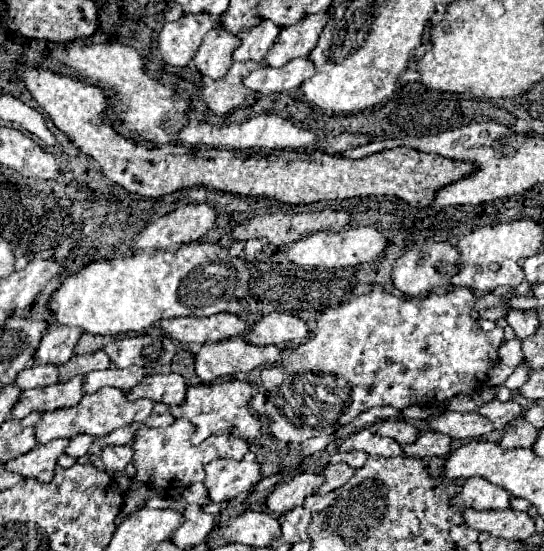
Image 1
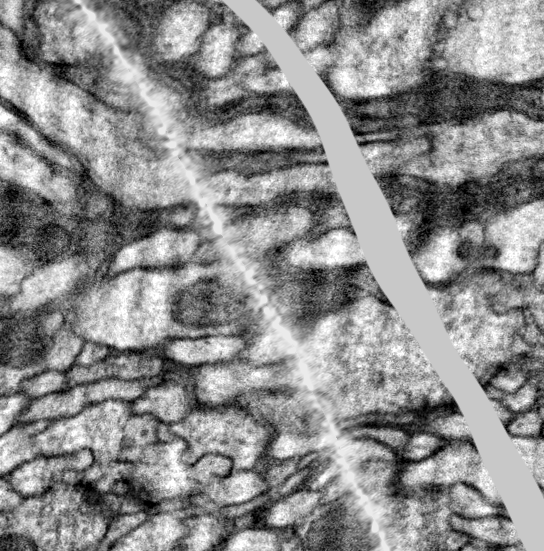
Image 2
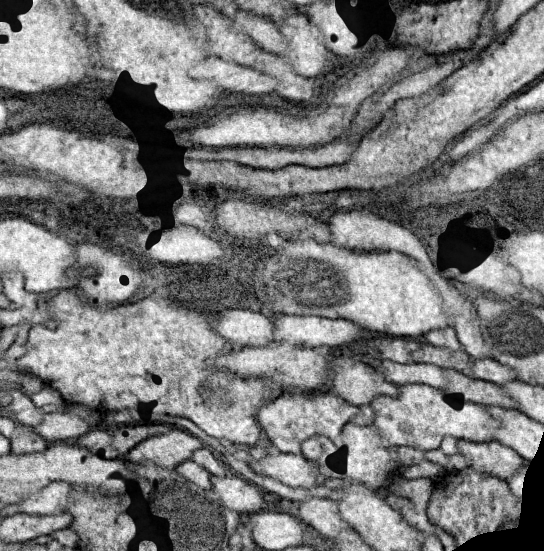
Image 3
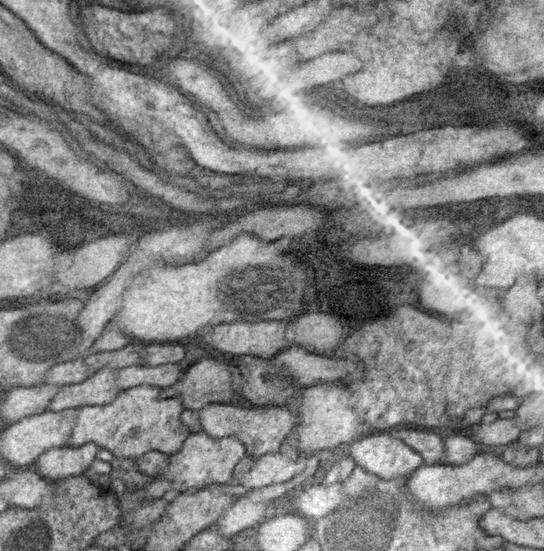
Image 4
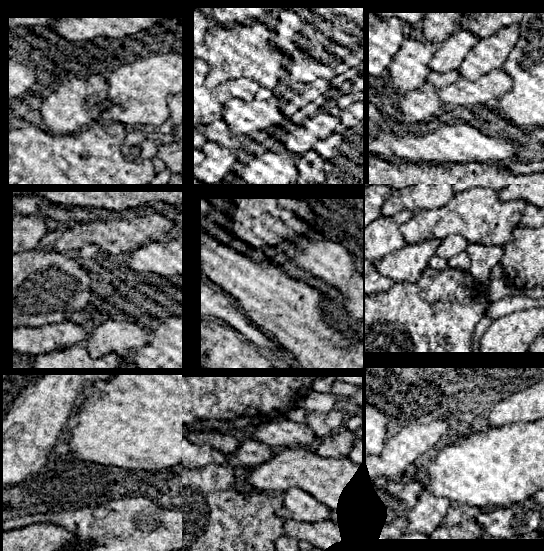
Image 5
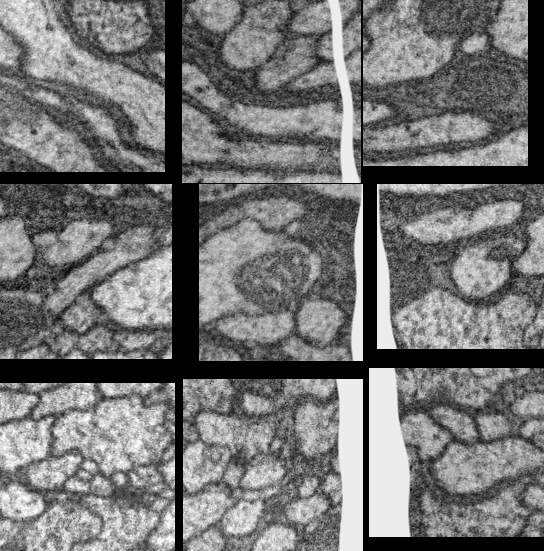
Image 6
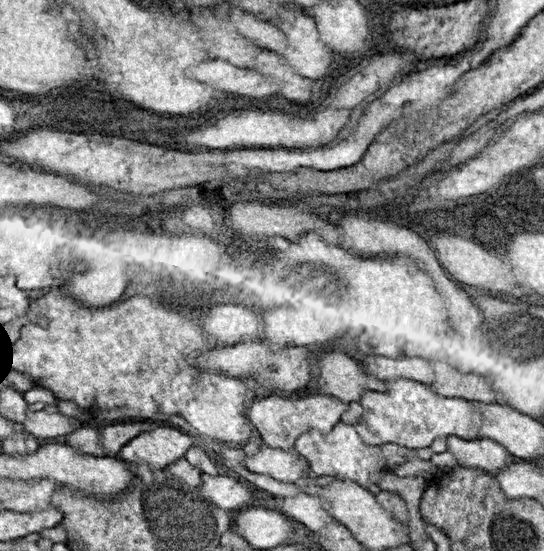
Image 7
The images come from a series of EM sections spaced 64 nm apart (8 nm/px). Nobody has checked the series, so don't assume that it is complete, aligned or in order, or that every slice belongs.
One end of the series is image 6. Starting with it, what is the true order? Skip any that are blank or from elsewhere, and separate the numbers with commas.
6, 4, 7, 3, 2, 5, 1

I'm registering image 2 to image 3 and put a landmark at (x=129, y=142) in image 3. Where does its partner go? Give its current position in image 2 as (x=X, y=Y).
(x=422, y=127)

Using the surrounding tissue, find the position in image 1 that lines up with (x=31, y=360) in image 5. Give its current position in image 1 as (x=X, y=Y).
(x=200, y=352)

